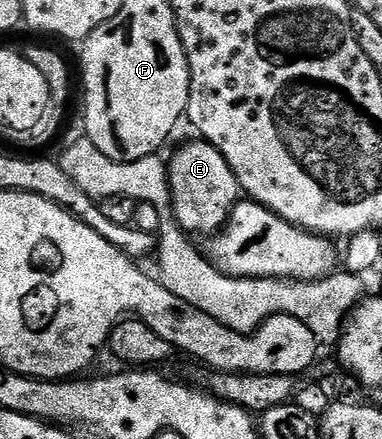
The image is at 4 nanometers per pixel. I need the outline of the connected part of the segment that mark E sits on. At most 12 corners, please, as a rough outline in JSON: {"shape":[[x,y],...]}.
{"shape":[[204,140],[167,161],[185,233],[219,233],[241,199],[226,158]]}

